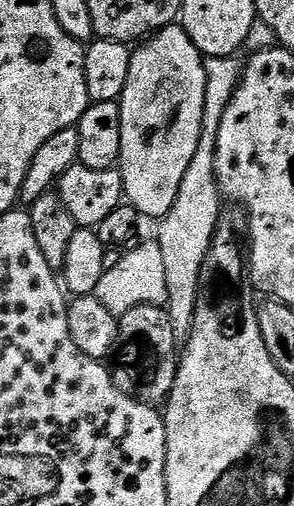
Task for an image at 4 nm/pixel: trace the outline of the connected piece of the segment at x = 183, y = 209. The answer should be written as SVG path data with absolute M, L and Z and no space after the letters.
M238 57L206 63L204 121L200 141L188 170L184 172L184 181L180 181L180 193L176 193L172 209L157 224L156 242L160 245L160 253L164 253L164 270L168 277L164 310L172 321L172 333L179 341L185 341L190 335L192 321L196 317L202 266L208 257L208 249L214 243L218 218L224 210L224 196L218 190L216 181L216 137L220 133L220 121L224 121L224 109L228 109L238 82L242 80L243 66L243 60Z

